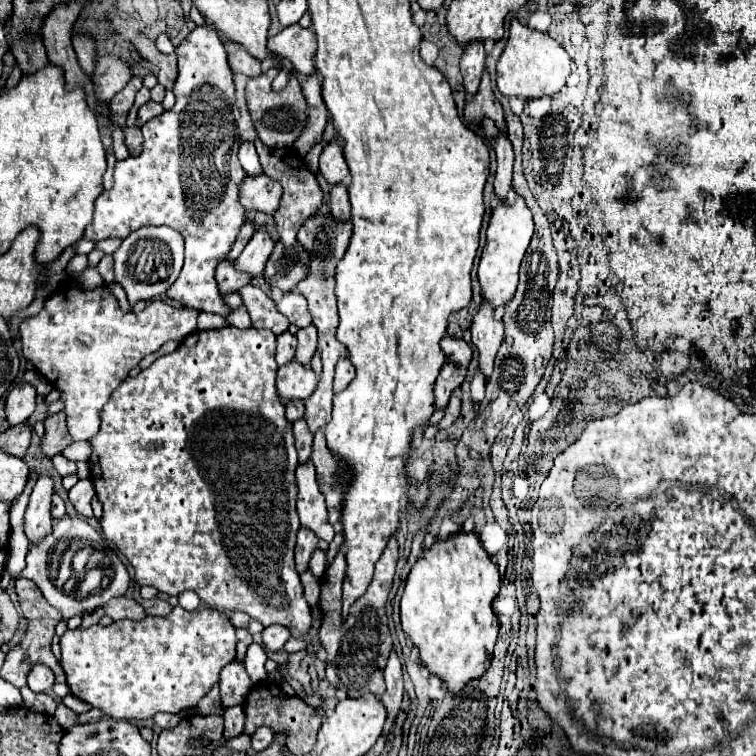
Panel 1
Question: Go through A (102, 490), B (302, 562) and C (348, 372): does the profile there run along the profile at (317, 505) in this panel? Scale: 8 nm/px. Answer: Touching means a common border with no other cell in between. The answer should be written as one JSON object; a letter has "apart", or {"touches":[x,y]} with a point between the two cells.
{"A":{"touches":[296,495]},"B":{"touches":[311,531]},"C":"apart"}

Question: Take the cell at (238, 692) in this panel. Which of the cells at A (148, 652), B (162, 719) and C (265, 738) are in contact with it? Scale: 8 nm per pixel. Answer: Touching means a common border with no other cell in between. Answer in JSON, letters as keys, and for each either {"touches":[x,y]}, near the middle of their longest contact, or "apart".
{"A":{"touches":[223,668]},"B":"apart","C":"apart"}

